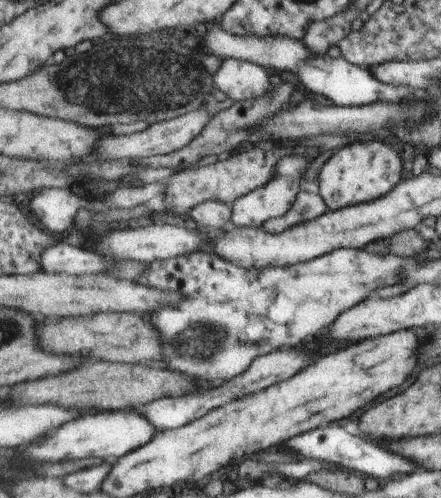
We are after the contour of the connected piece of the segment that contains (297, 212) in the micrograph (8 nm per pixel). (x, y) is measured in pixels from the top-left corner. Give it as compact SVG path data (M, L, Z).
M302 191L295 206L286 216L270 219L264 227L268 232L282 234L289 228L321 217L329 210L328 203L321 193L315 194Z

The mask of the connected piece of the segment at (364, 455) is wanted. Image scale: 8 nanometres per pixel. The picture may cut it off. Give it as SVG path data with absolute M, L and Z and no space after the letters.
M336 424L328 426L328 428L318 428L314 432L306 432L302 436L296 436L284 446L285 450L290 449L292 452L298 452L300 456L304 456L301 459L316 458L318 460L326 460L326 462L333 462L364 477L372 476L377 480L382 478L388 481L392 474L398 472L406 476L406 474L410 474L420 468L420 466L410 462L406 457L389 452L388 449L378 446L372 441L362 440L360 436L352 436L352 432L348 432L344 426L336 426Z

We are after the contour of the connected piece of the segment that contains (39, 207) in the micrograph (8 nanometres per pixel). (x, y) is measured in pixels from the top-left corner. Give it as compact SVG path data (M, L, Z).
M54 187L33 195L30 206L40 216L45 228L55 234L72 228L86 202L87 198L74 194L71 188Z

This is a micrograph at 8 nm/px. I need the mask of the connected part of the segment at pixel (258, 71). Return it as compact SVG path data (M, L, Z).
M226 59L213 78L216 87L236 102L263 97L272 88L270 72L252 61Z

